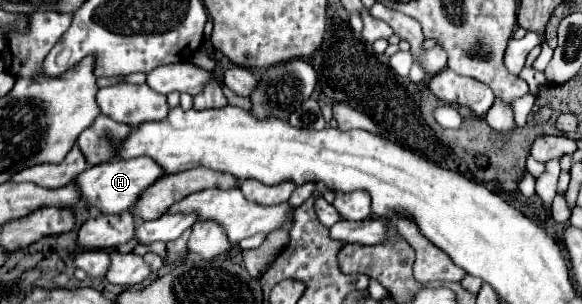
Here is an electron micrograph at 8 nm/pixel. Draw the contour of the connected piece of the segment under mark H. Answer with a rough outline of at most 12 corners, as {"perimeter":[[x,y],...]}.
{"perimeter":[[152,158],[86,168],[76,182],[88,206],[132,210],[162,176]]}

